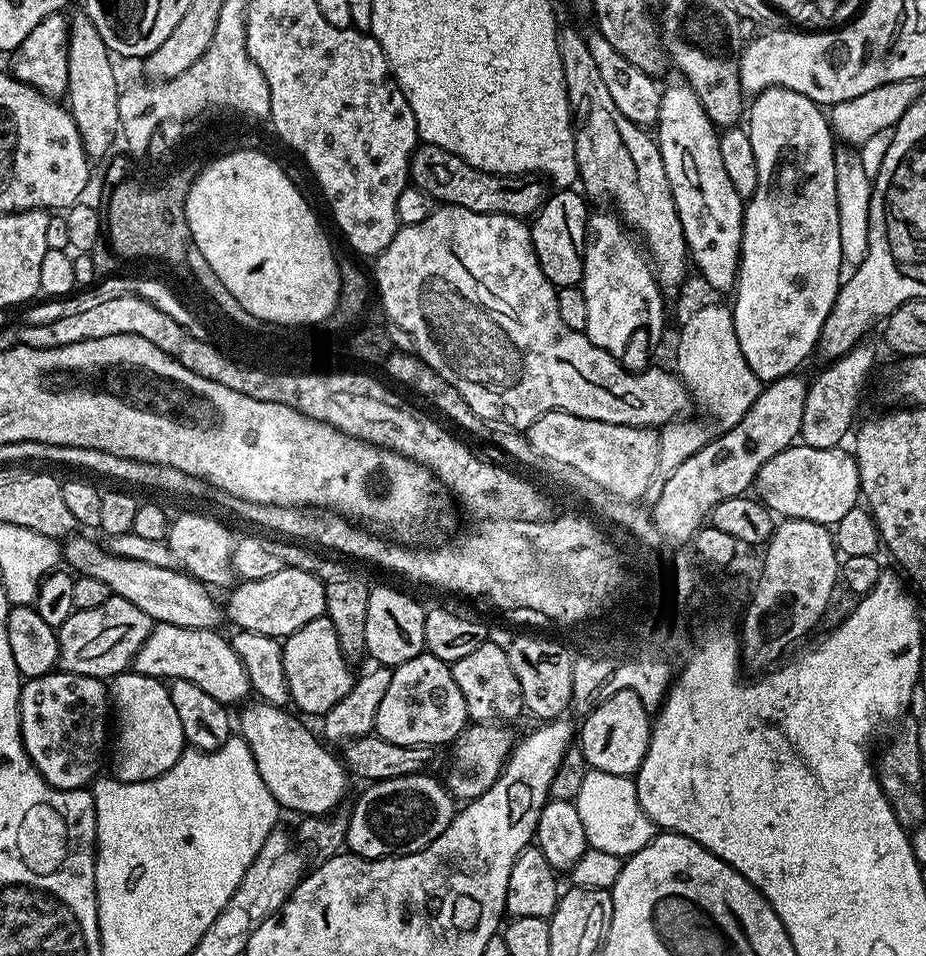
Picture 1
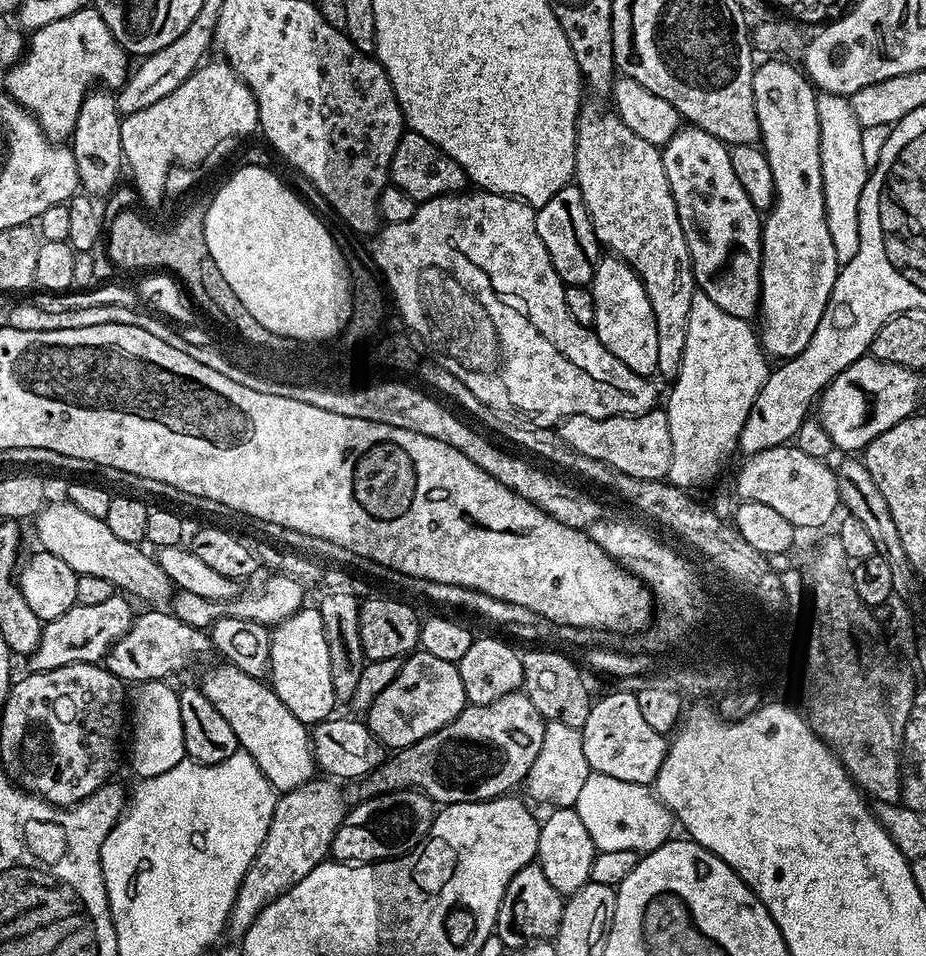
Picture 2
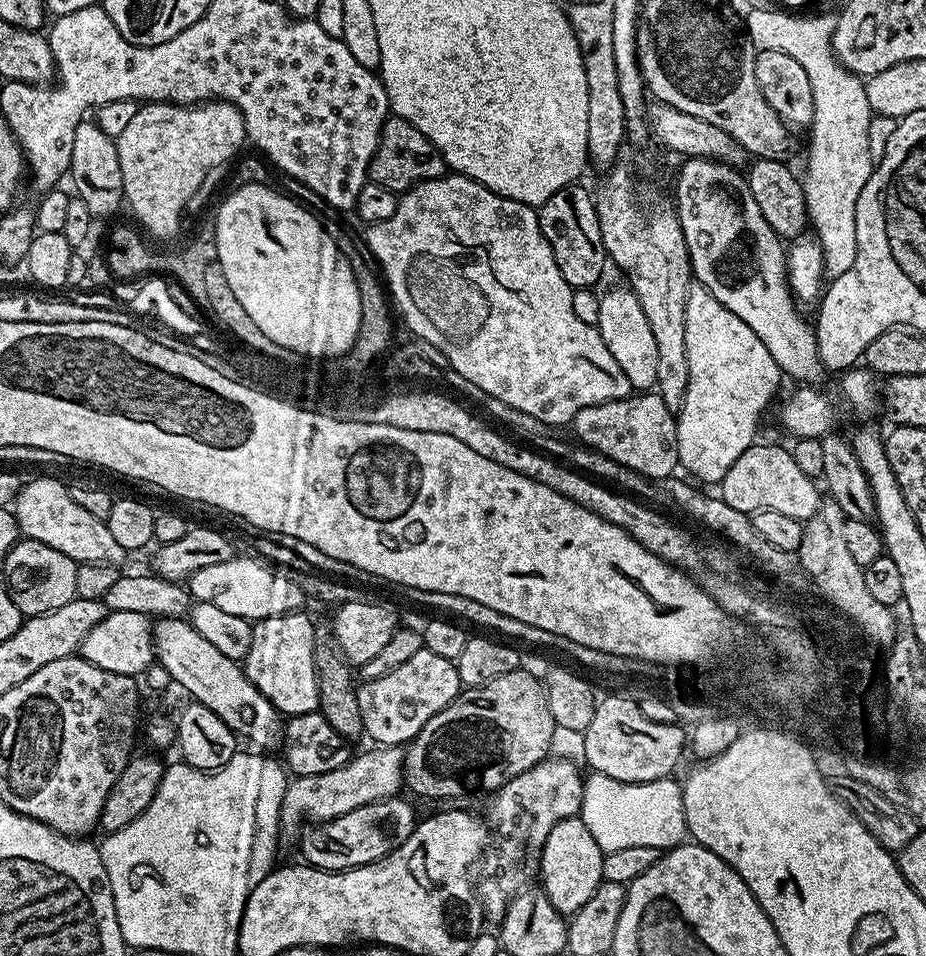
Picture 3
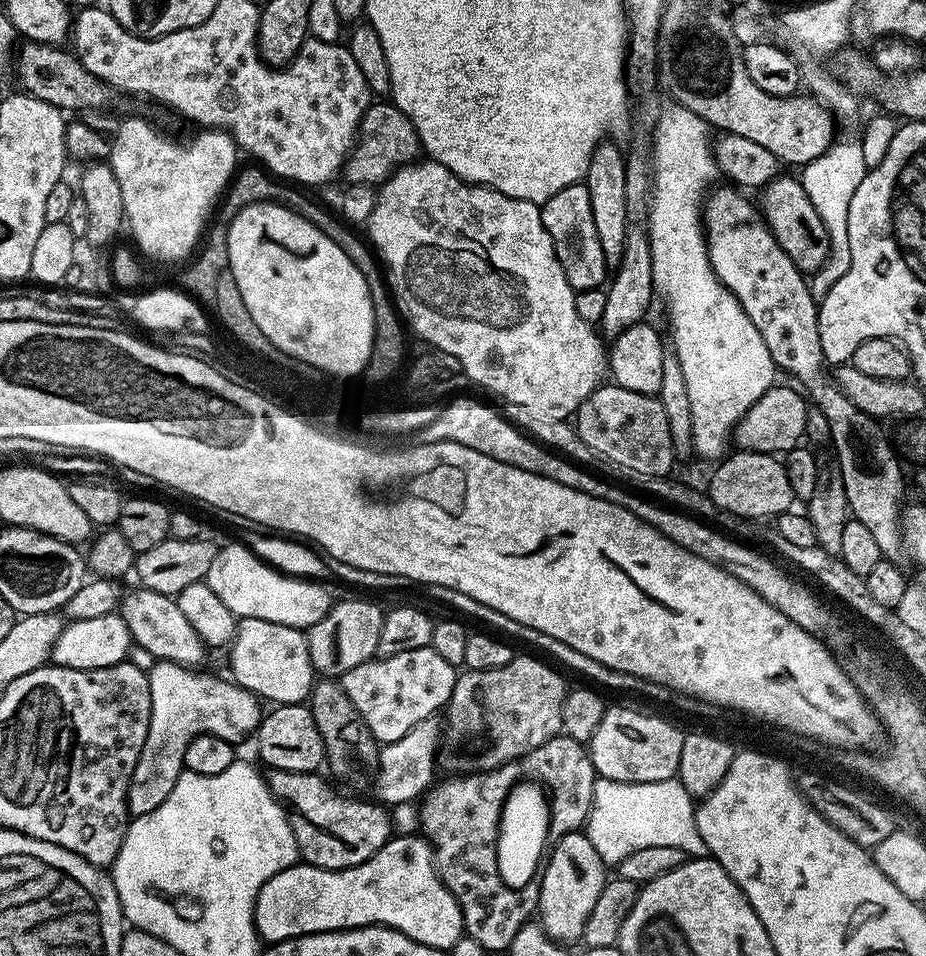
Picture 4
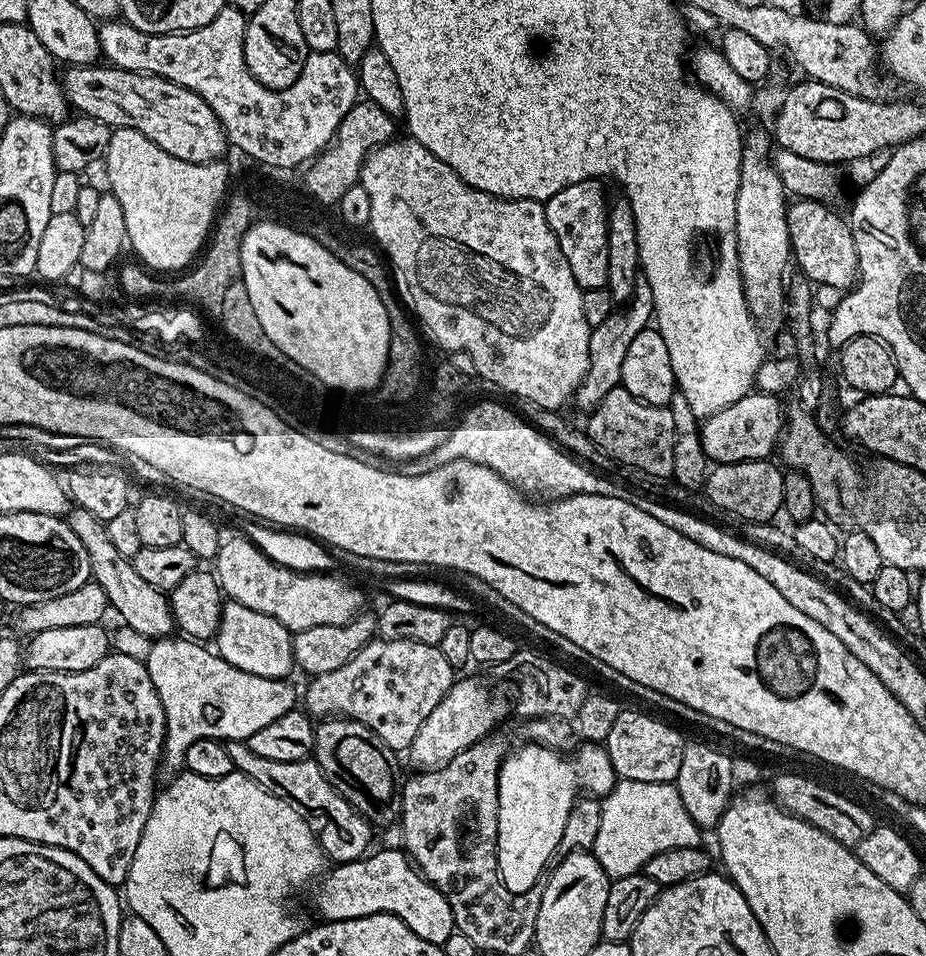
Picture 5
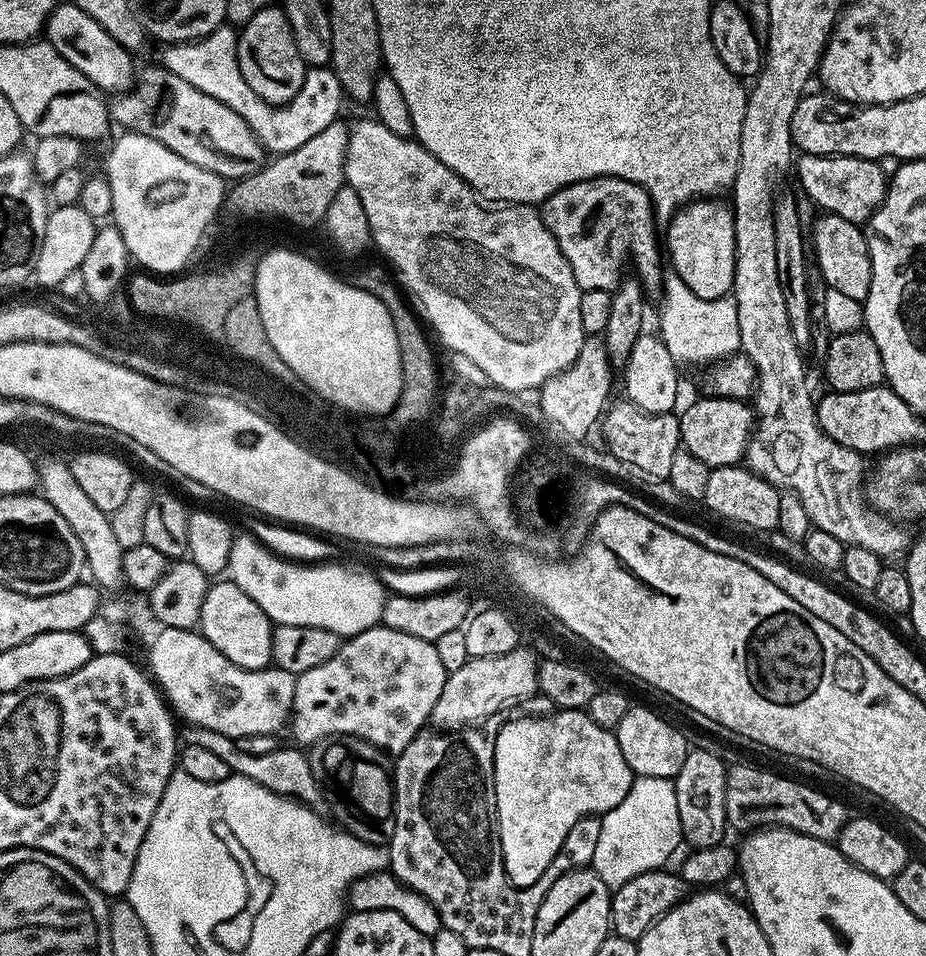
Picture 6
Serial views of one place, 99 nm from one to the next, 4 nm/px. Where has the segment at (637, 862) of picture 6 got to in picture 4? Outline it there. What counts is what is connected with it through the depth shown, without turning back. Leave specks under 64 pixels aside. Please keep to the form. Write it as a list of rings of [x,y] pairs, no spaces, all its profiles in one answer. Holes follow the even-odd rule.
[[[600,778],[594,786],[593,806],[588,816],[590,835],[594,846],[600,850],[600,857],[608,866],[619,866],[622,858],[627,858],[629,854],[634,854],[646,846],[679,846],[684,849],[685,857],[704,858],[708,856],[708,847],[706,842],[702,842],[702,834],[693,831],[689,840],[680,836],[680,820],[672,816],[672,808],[691,809],[693,804],[694,798],[676,778],[649,784],[623,784]],[[644,815],[648,815],[648,828],[644,824],[632,824],[624,832],[623,826],[616,824],[612,828],[613,833],[608,832],[604,836],[604,819],[620,820],[625,816],[628,820],[636,820]]]

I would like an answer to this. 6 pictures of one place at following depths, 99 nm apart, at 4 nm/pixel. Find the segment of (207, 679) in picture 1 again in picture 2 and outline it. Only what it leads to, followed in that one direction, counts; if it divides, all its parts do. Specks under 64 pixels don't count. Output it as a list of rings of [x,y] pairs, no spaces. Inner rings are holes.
[[[148,610],[133,619],[130,630],[112,644],[106,657],[108,671],[125,682],[142,680],[163,680],[171,677],[171,672],[180,672],[187,664],[195,662],[199,656],[213,651],[212,641],[207,631],[190,626],[172,615],[168,610]]]

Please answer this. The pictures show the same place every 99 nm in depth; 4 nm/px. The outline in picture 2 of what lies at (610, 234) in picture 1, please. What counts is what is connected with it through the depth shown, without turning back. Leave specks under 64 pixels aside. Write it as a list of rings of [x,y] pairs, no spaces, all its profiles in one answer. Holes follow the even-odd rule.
[[[611,254],[605,255],[596,265],[590,285],[594,298],[594,331],[597,338],[634,374],[651,377],[658,366],[658,326],[654,326],[654,310],[646,294],[646,286],[625,260]]]

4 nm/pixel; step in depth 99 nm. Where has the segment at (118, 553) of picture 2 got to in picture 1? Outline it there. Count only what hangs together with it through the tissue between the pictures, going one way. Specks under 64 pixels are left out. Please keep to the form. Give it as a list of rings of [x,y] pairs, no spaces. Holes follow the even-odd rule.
[[[84,534],[73,535],[62,548],[63,563],[73,573],[106,582],[114,596],[126,598],[126,602],[134,602],[134,606],[138,606],[138,610],[142,610],[142,614],[149,616],[155,623],[213,630],[221,627],[221,605],[219,608],[215,598],[208,593],[211,591],[200,581],[193,580],[187,572],[175,567],[150,566],[150,562],[134,562],[134,558],[114,556],[107,547],[100,545],[99,548],[94,541],[80,535]]]

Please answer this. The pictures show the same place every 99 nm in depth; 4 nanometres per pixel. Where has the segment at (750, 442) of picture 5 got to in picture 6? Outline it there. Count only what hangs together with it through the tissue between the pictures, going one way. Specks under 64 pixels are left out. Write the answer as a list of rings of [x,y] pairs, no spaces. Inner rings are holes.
[[[711,394],[705,397],[705,400],[694,401],[684,413],[679,413],[682,448],[700,459],[709,470],[739,465],[745,459],[748,442],[754,431],[753,409],[744,400],[731,400]]]

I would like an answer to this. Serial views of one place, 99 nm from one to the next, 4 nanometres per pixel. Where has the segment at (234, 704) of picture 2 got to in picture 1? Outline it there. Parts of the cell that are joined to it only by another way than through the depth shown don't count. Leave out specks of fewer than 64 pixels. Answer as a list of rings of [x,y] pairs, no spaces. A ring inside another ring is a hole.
[[[248,702],[239,709],[239,735],[250,746],[258,774],[266,782],[266,790],[275,798],[281,809],[300,812],[304,816],[322,816],[331,813],[341,803],[348,788],[349,773],[341,757],[323,748],[321,737],[303,724],[299,715],[291,716],[288,710],[263,702]]]

